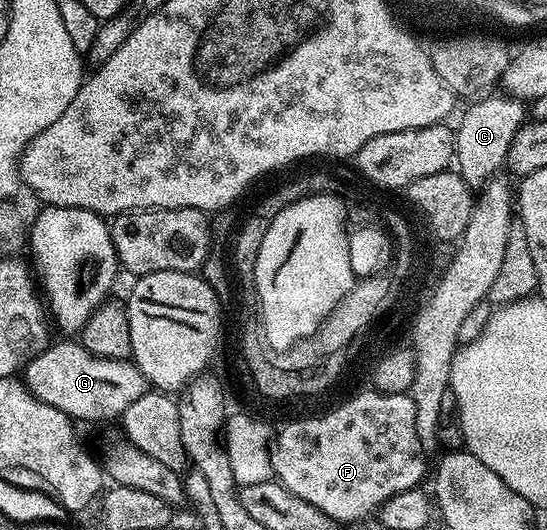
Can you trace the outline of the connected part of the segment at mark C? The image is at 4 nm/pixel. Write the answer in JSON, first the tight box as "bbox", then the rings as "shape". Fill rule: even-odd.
{"bbox":[454,95,528,191],"shape":[[[509,95],[501,96],[483,96],[478,99],[483,99],[483,101],[476,102],[463,115],[462,122],[456,125],[454,138],[456,171],[462,176],[464,183],[474,191],[481,190],[482,186],[497,174],[494,172],[506,165],[506,155],[510,150],[510,143],[528,117],[528,109],[523,102]]]}

